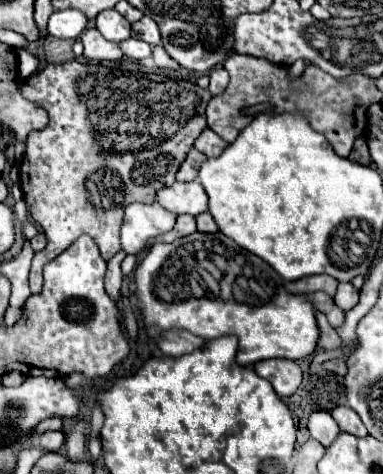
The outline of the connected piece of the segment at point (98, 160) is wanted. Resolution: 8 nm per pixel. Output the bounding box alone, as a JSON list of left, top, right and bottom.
[20,61,210,293]

